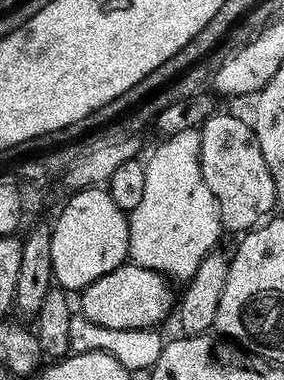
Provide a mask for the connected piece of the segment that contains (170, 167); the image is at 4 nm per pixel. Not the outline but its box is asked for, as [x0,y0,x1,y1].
[128,129,222,284]

